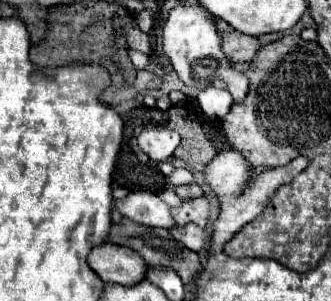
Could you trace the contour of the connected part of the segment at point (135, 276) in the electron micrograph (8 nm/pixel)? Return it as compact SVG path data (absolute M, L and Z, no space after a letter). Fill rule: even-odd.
M110 241L92 249L88 263L106 283L136 285L146 279L148 273L148 265L136 251Z

